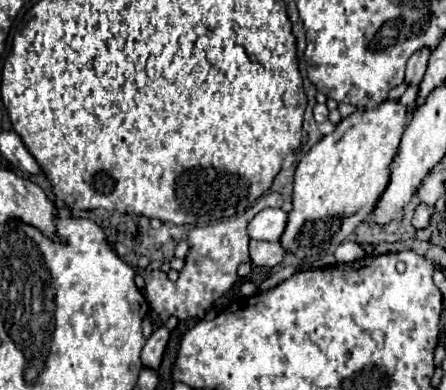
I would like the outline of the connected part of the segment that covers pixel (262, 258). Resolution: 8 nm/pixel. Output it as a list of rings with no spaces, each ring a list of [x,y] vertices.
[[[250,241],[250,259],[256,267],[274,267],[280,265],[286,257],[286,249],[280,245],[280,241],[276,243],[268,243],[268,241]]]

